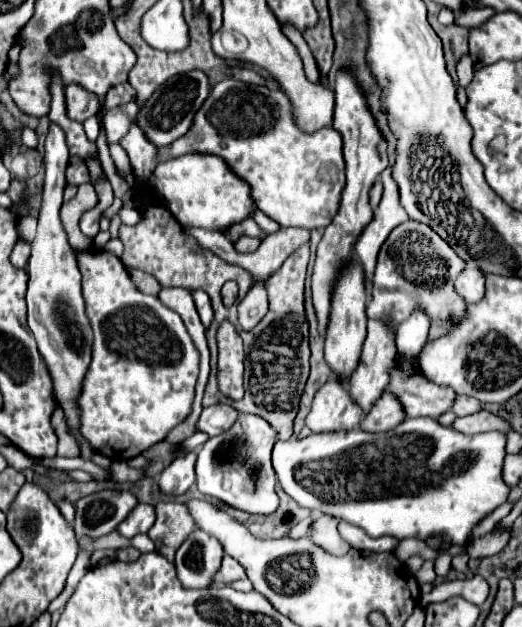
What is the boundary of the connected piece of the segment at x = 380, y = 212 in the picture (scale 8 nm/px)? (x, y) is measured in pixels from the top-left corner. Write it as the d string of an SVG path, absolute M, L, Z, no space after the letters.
M386 168L382 172L382 182L384 182L382 202L354 244L354 252L366 270L366 284L368 286L372 280L372 268L376 266L376 256L380 252L378 250L380 244L384 244L384 240L388 238L388 232L392 232L392 228L396 228L398 224L408 220L408 214L400 206L398 188L390 176L390 168Z

